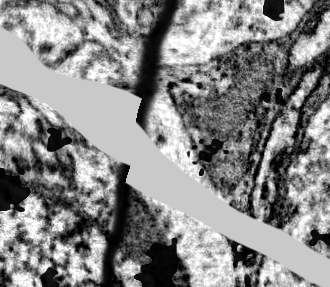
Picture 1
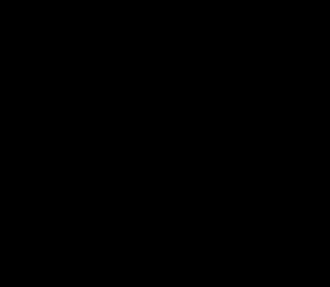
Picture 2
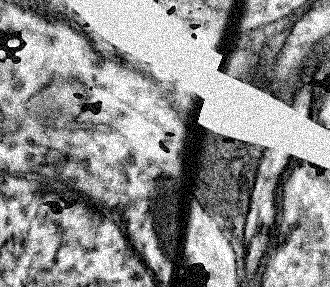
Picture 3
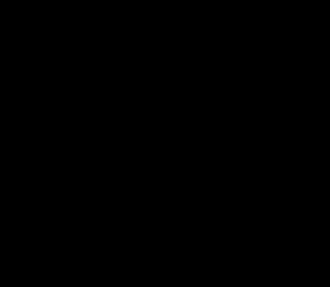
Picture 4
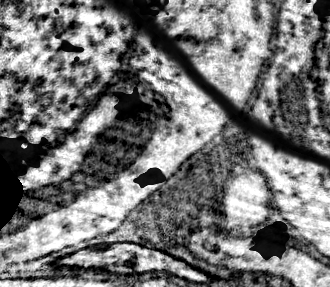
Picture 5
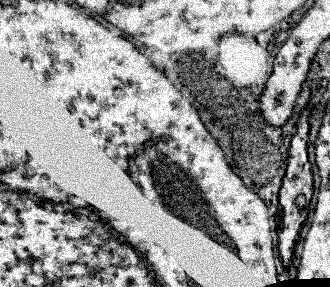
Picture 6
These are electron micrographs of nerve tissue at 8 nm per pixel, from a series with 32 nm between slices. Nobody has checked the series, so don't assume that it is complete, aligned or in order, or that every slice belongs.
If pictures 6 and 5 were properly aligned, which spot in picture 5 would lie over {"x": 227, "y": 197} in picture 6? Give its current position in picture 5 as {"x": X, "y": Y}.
{"x": 113, "y": 198}

